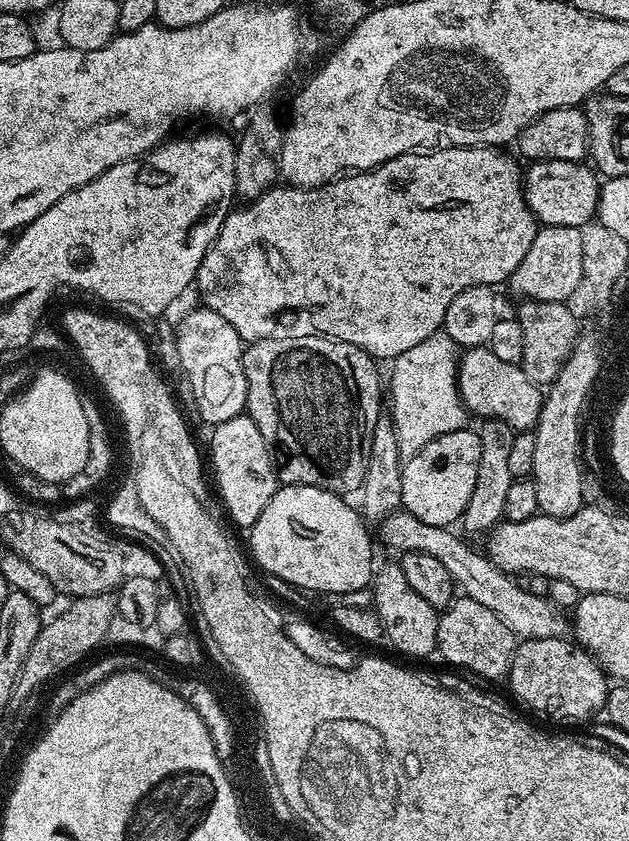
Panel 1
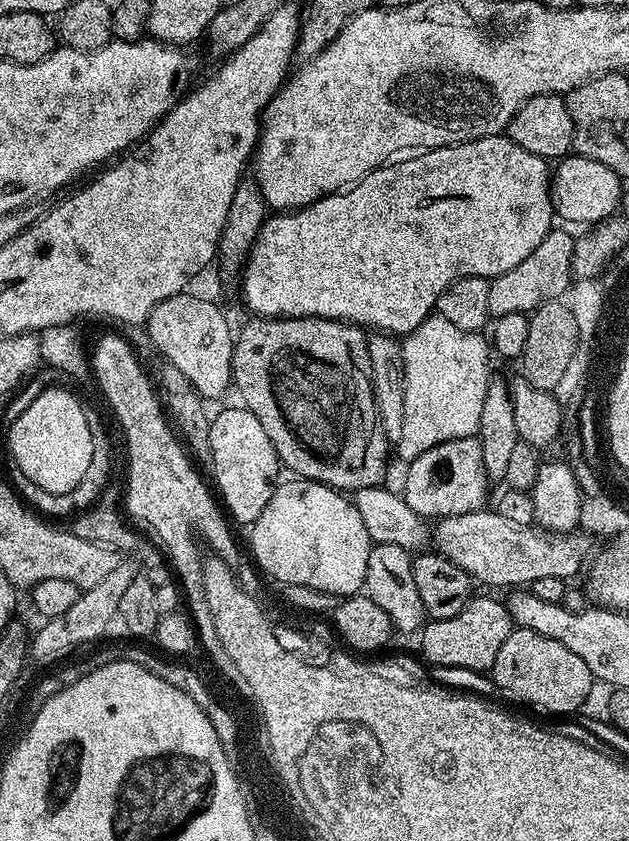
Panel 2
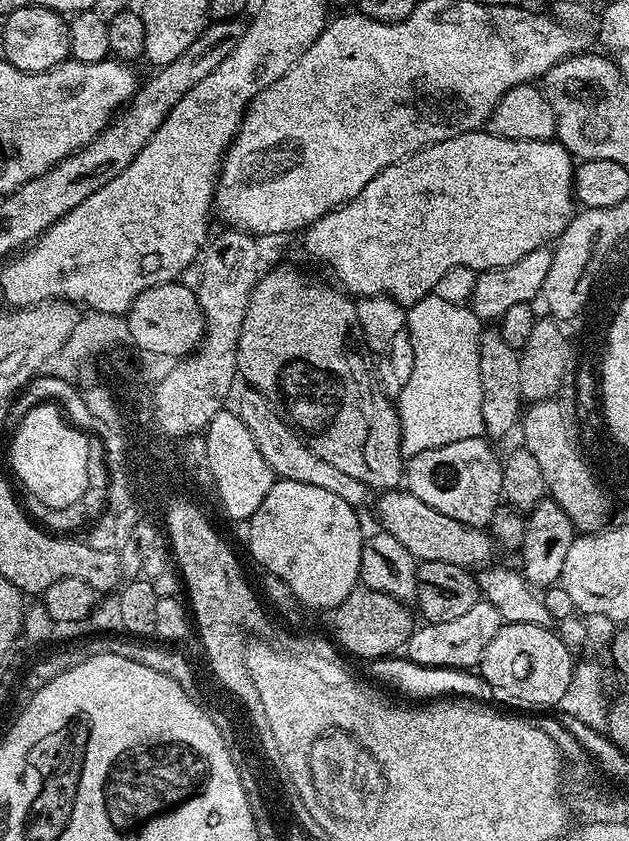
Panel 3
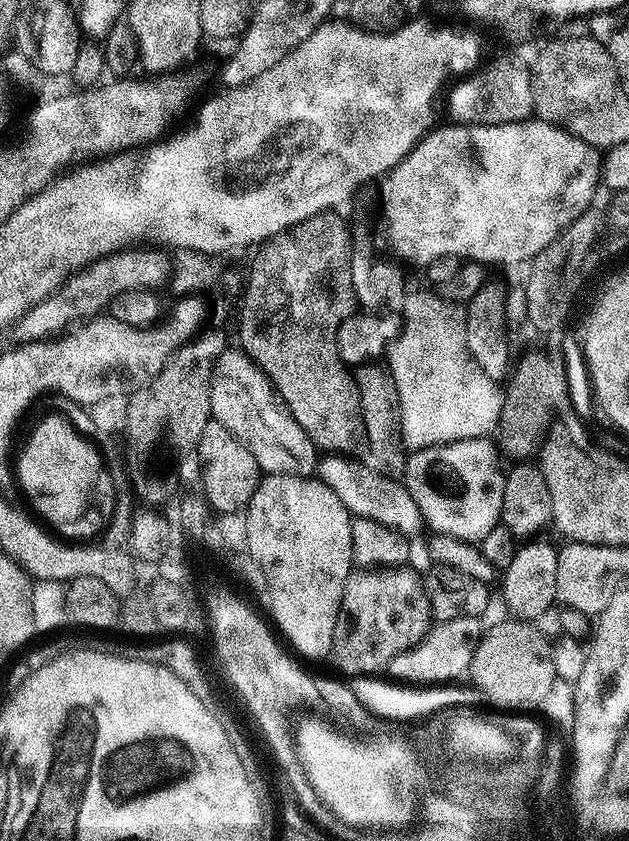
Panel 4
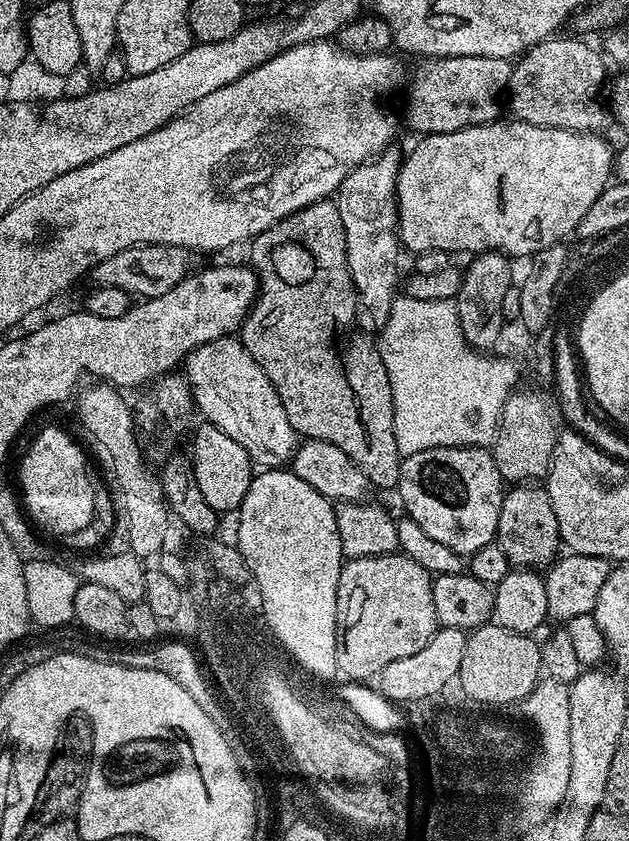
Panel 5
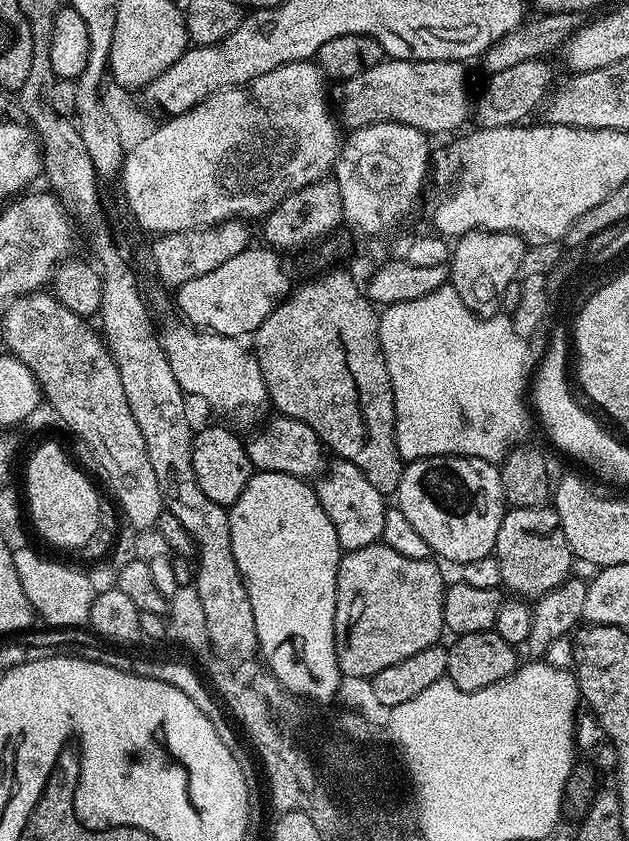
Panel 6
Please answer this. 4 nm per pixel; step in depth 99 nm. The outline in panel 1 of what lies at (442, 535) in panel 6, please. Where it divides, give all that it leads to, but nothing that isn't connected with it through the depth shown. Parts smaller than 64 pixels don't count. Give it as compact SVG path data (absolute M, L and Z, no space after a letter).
M465 426L450 434L442 434L434 438L422 450L414 454L414 458L403 461L402 470L402 508L427 526L447 528L454 525L464 515L470 502L470 494L474 494L474 482L478 478L478 454L482 454L479 431Z

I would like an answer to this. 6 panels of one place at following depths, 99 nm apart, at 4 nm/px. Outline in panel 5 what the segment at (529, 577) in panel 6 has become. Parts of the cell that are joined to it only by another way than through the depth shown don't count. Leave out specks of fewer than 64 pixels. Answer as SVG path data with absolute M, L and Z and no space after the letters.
M529 482L517 484L505 491L498 514L495 543L506 550L506 558L512 568L544 570L557 559L562 541L558 518L554 518L554 506L548 497L547 487Z

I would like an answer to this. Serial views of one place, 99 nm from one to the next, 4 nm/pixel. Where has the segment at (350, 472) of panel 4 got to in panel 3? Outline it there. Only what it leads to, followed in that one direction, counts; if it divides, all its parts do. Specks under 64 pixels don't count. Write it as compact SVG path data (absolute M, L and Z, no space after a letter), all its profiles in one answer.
M384 490L377 496L380 496L376 500L379 527L398 538L416 561L450 562L454 566L476 570L493 559L494 541L484 528L472 528L454 518L446 518L446 514L438 514L434 506L426 506L422 498L407 490Z

